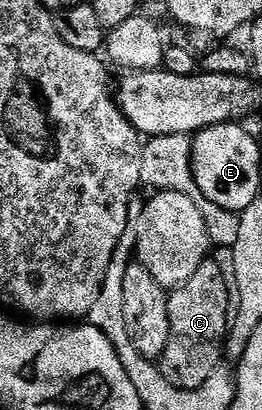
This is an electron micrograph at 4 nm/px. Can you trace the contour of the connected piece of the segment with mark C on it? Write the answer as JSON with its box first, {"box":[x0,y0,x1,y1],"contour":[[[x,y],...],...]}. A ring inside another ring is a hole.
{"box":[161,260,233,391],"contour":[[[208,260],[185,280],[185,284],[174,287],[167,299],[169,308],[169,344],[161,359],[163,374],[177,390],[193,391],[201,388],[213,372],[220,369],[225,358],[229,319],[233,314],[233,290],[229,285],[229,274],[214,260]]]}

